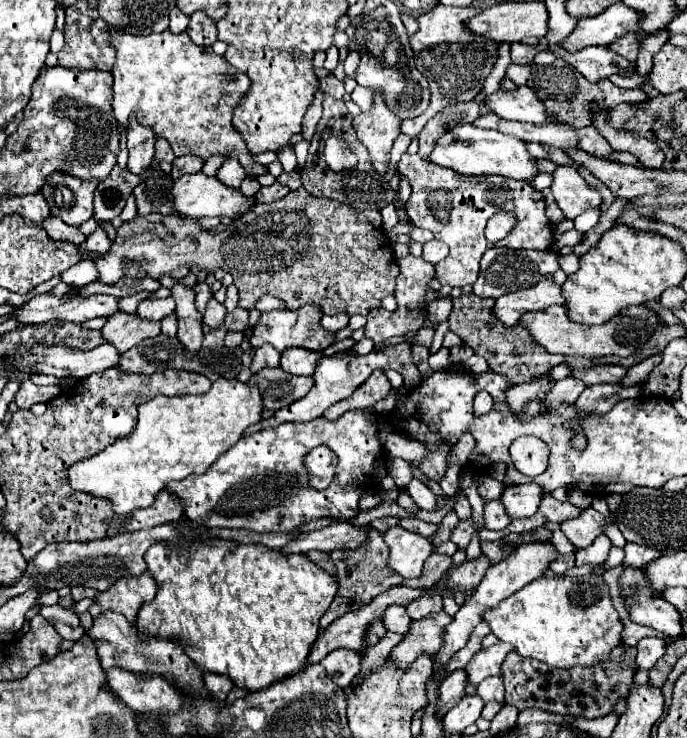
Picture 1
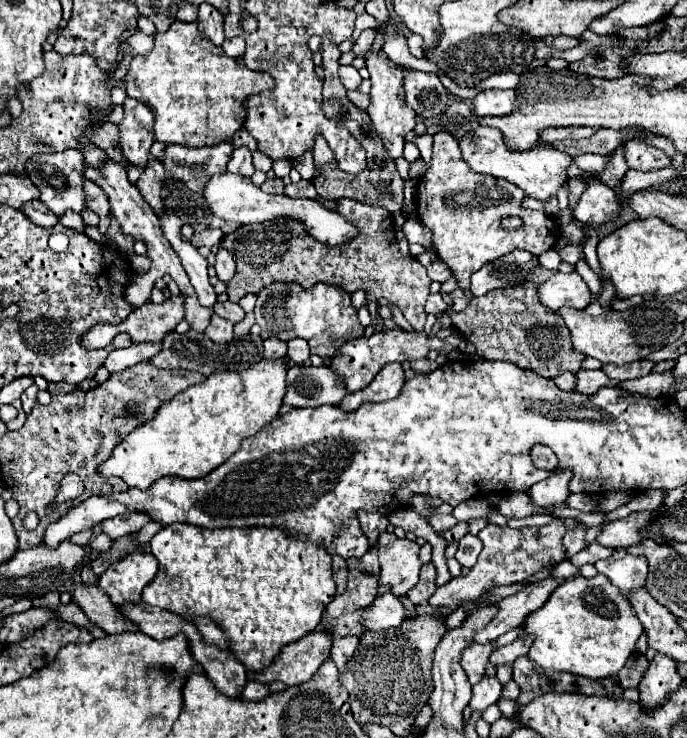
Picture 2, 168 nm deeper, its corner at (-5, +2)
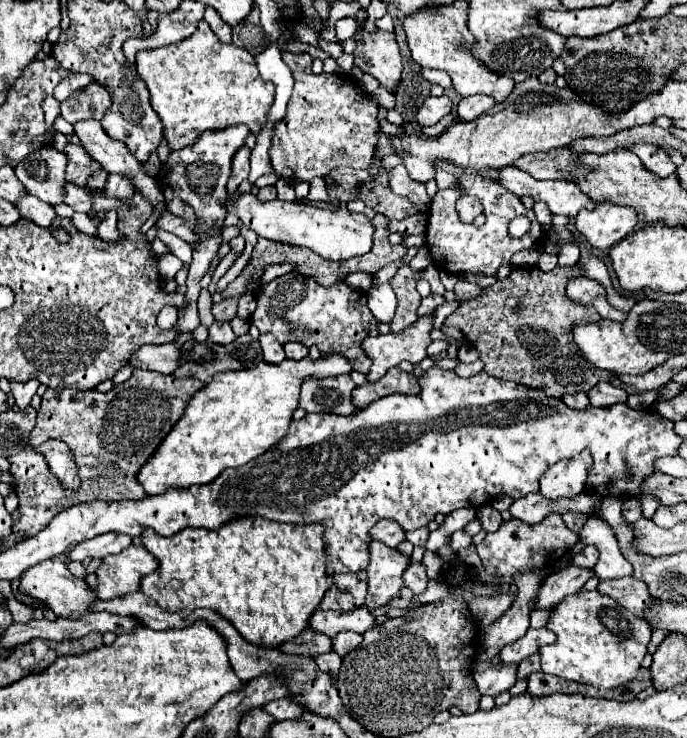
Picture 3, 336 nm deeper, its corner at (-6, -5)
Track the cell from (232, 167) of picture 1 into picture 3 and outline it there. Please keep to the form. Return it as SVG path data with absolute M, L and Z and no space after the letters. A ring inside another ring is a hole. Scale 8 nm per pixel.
M240 147L232 159L232 175L228 179L228 193L236 193L238 185L248 179L248 173L250 173L250 165L248 165L248 159L250 159L250 147Z

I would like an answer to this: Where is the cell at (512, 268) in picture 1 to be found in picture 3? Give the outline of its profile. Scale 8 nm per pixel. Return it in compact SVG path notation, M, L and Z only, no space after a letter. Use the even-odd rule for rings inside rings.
M458 281L458 283L456 283L456 287L454 287L454 291L452 291L452 293L448 291L446 299L468 301L468 299L474 299L474 297L478 297L478 295L480 295L482 291L484 291L484 289L482 289L480 285L476 285L476 283L468 283L468 281Z

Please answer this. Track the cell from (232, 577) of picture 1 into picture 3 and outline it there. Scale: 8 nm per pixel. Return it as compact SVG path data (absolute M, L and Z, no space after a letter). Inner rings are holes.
M236 519L226 523L218 531L184 529L172 537L160 537L154 531L144 531L142 543L150 553L144 547L130 545L126 551L118 555L110 555L102 561L102 565L96 571L98 599L110 601L142 589L164 611L176 613L182 609L194 611L194 609L206 607L226 617L248 643L278 647L286 641L292 641L298 633L302 633L308 627L312 611L318 609L320 601L330 589L322 533L324 529L318 523L292 525L292 523L276 523L266 519Z

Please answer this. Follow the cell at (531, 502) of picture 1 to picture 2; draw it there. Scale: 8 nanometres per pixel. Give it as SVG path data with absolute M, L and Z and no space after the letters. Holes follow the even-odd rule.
M557 468L547 480L537 482L535 486L531 486L529 488L529 496L541 508L557 504L557 502L563 502L571 494L569 492L569 480L571 478L573 478L573 472Z

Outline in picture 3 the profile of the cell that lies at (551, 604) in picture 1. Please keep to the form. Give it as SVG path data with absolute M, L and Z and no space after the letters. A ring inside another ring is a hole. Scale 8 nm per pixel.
M598 589L580 591L562 599L562 603L558 603L558 607L550 613L546 629L556 633L558 639L556 643L538 649L542 673L586 683L598 689L614 689L620 683L634 679L652 635L652 627L644 619L630 615L630 611ZM608 627L618 627L618 633Z

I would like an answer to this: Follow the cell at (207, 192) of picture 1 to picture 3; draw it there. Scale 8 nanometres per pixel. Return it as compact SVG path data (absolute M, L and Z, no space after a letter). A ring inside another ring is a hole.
M240 193L238 197L228 195L224 207L228 213L238 215L238 219L248 229L256 231L258 237L308 247L328 261L350 259L368 253L372 247L372 233L374 233L372 221L360 213L350 213L348 209L322 209L312 203L304 205L304 203L280 201L280 199L260 201L252 193Z

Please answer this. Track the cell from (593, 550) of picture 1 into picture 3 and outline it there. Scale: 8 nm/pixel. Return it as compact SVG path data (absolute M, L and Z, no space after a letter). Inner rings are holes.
M594 545L584 547L584 551L574 557L574 565L576 567L586 567L586 569L592 569L596 565L596 561L598 561L598 549Z

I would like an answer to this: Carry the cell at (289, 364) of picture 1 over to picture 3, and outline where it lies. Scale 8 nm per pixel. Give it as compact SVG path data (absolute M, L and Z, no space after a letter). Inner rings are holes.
M286 343L284 351L286 351L288 359L304 359L304 357L308 357L308 347L302 345L302 343Z

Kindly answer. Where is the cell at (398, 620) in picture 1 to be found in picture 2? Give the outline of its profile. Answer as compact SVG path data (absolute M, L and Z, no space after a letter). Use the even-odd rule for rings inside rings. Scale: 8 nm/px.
M381 594L375 596L373 602L363 610L361 624L365 630L387 630L395 628L403 622L403 604L399 602L397 596Z

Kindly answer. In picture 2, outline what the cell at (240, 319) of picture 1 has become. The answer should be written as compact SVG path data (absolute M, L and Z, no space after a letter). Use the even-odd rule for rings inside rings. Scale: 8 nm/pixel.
M217 302L215 306L213 306L213 312L217 314L217 316L221 316L221 318L225 318L225 320L229 320L229 322L239 322L239 320L243 320L243 316L245 316L245 312L243 312L243 308L239 306L239 304L235 304L235 302Z

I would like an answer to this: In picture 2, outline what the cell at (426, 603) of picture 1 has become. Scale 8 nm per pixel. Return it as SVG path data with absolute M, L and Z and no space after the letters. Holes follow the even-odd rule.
M425 564L425 566L421 568L419 582L413 586L413 590L407 592L409 600L411 600L415 606L425 604L425 602L433 596L433 592L437 590L437 588L435 588L435 576L437 576L437 572L435 572L435 566L433 566L433 564Z

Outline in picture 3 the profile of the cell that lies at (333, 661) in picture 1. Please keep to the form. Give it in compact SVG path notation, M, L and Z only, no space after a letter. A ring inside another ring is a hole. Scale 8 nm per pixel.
M342 631L342 633L338 633L336 637L334 637L334 651L340 655L340 657L344 657L344 655L348 655L350 651L354 651L358 645L362 643L362 635L358 635L358 633L352 633L352 631Z

